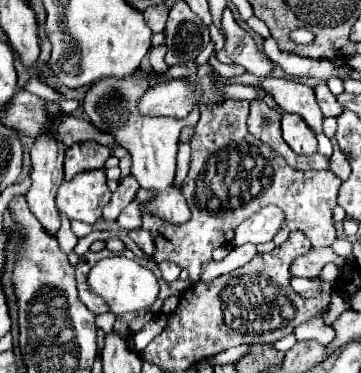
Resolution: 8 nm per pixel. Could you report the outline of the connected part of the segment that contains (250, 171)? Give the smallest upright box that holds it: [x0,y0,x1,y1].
[140,100,342,283]

